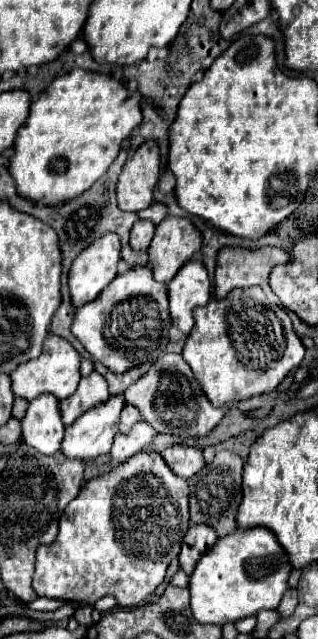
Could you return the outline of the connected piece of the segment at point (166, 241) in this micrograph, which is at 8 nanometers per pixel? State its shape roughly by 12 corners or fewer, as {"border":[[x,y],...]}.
{"border":[[166,216],[148,248],[158,282],[168,284],[200,252],[188,218]]}

